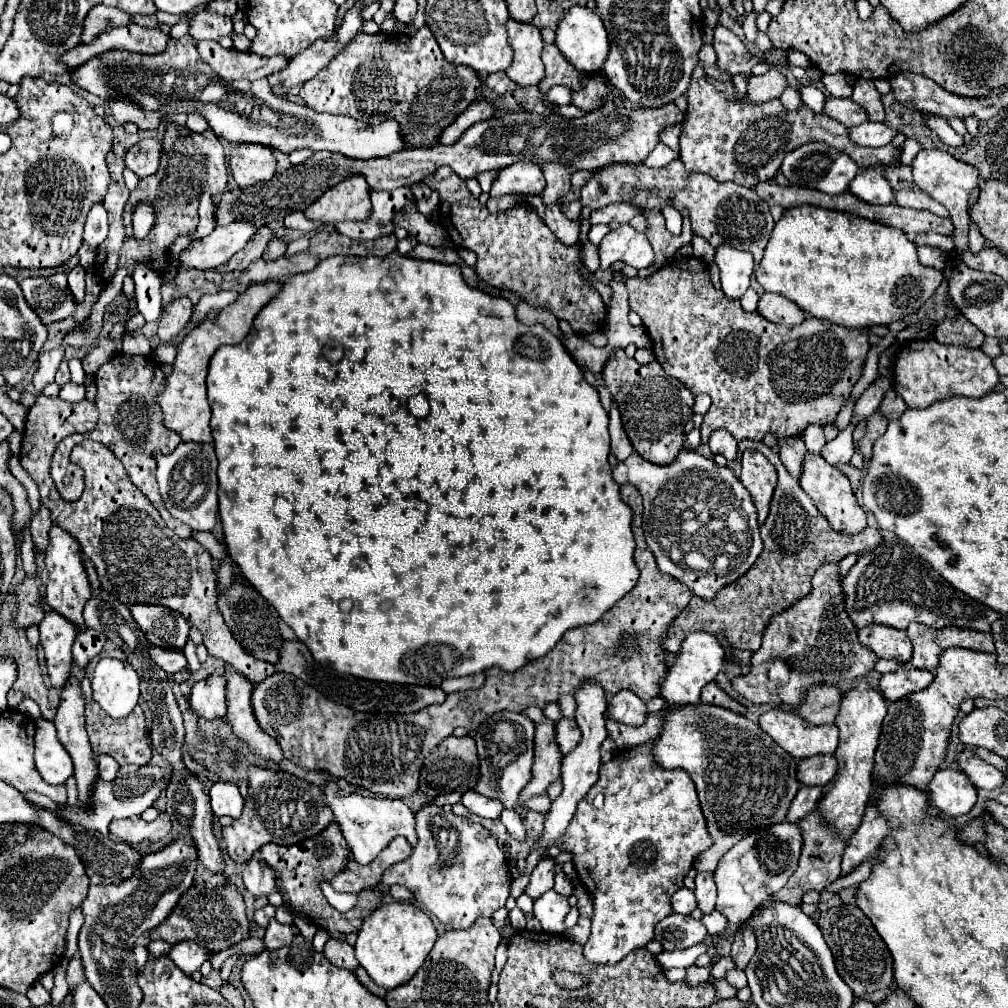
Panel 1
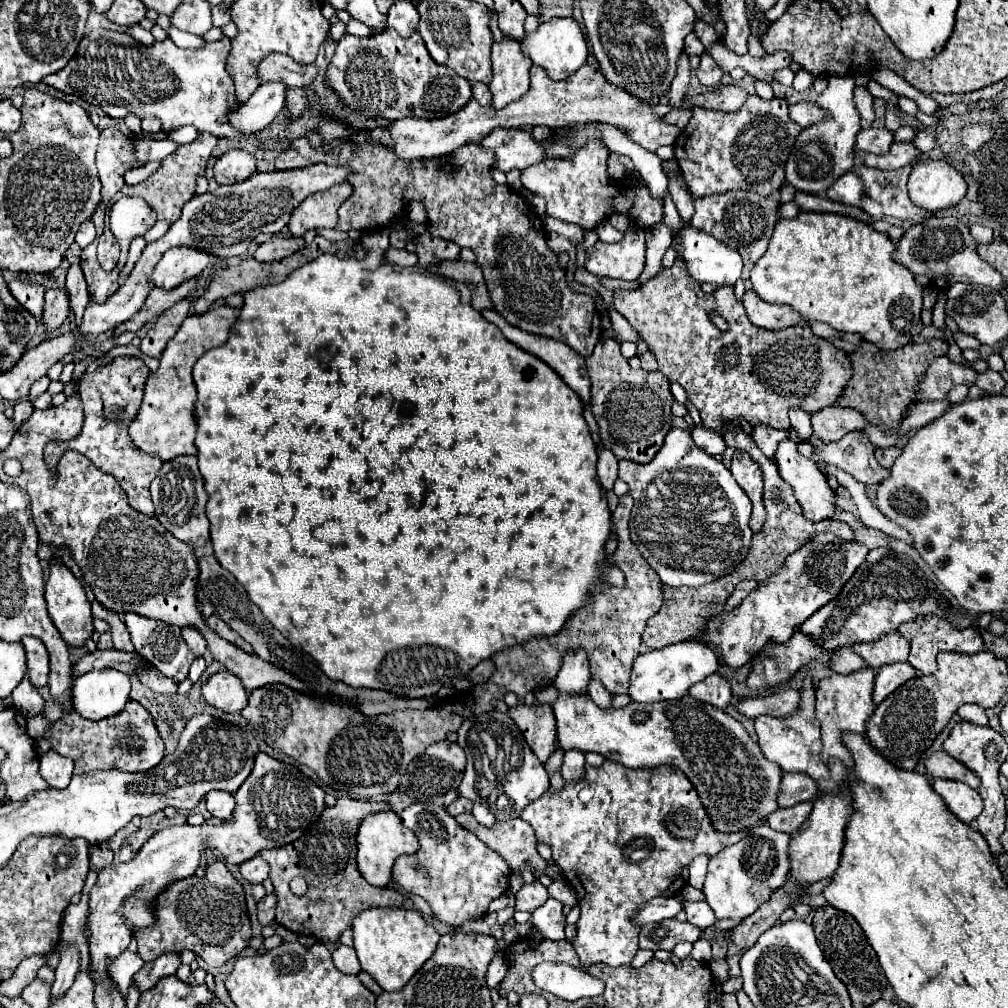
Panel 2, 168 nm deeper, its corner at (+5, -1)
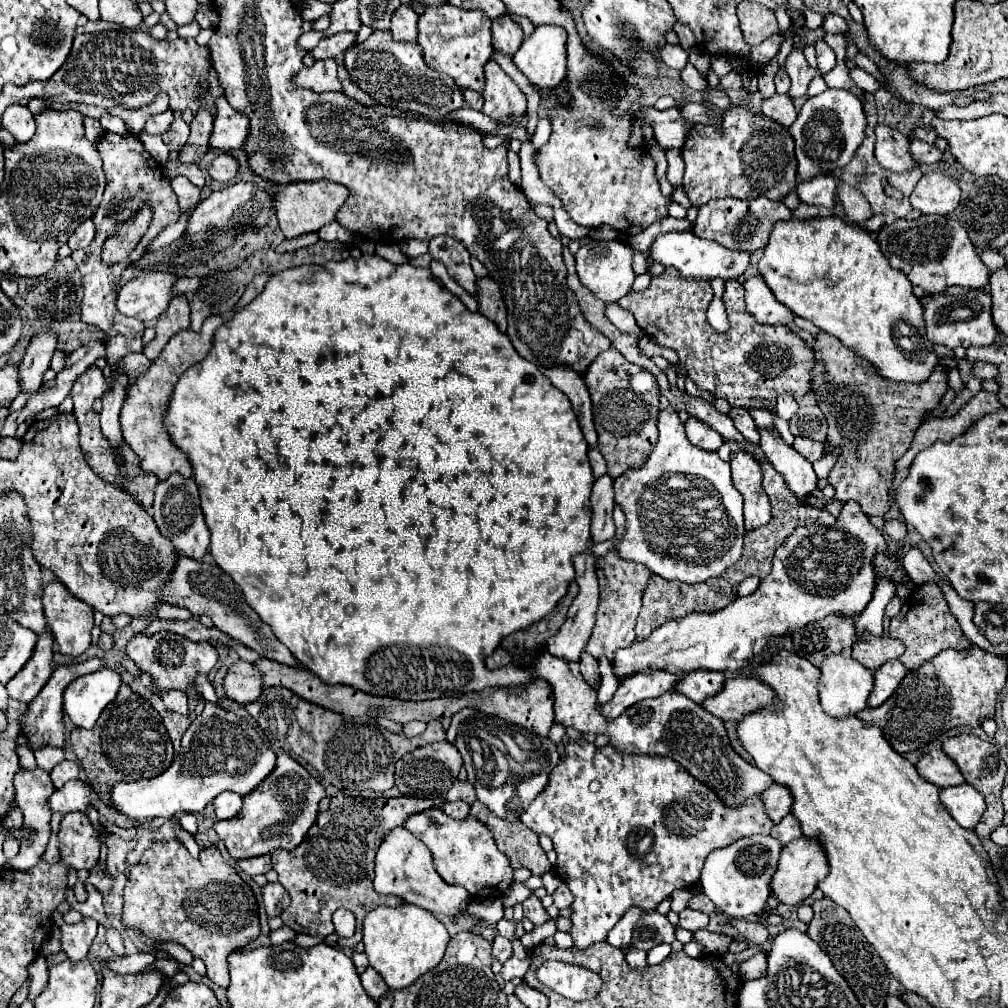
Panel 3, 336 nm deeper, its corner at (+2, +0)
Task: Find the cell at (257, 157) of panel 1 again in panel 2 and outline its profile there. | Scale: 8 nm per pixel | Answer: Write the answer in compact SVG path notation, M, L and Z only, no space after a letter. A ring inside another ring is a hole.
M230 149L218 157L214 165L214 177L218 185L232 185L238 181L248 179L256 173L256 159L254 155L242 149Z

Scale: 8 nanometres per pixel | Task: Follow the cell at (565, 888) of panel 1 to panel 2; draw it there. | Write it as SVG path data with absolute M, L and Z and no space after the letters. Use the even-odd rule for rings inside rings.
M552 881L552 885L548 887L548 895L558 899L564 905L570 905L570 907L576 905L576 895L566 881Z

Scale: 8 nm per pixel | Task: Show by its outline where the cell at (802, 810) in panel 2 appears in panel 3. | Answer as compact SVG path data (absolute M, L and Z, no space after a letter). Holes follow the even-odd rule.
M787 814L779 824L773 826L771 836L781 840L781 844L787 844L787 842L791 842L791 840L801 836L801 824L793 814Z

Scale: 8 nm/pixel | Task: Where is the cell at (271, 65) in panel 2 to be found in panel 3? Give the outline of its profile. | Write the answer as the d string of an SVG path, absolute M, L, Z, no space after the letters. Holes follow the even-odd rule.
M333 58L317 60L309 68L301 68L293 82L301 88L309 88L313 92L327 92L327 90L341 90L341 82L337 78L337 64Z

